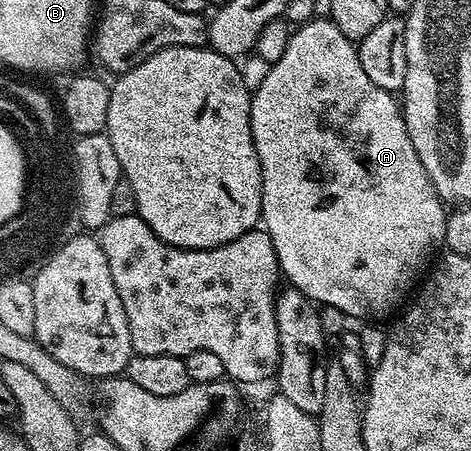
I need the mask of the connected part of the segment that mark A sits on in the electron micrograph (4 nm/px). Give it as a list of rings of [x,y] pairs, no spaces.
[[[315,16],[302,23],[297,30],[299,31],[288,40],[287,47],[280,52],[279,59],[272,64],[271,71],[260,80],[259,87],[254,87],[251,95],[251,131],[263,181],[261,222],[273,240],[282,277],[286,281],[288,278],[291,281],[288,283],[294,289],[301,291],[320,307],[339,308],[348,319],[375,318],[378,314],[389,313],[406,296],[407,286],[416,285],[415,277],[424,273],[423,265],[430,260],[435,246],[444,245],[448,211],[443,199],[433,188],[421,160],[417,160],[417,152],[413,149],[413,140],[409,140],[403,111],[396,95],[390,90],[379,90],[377,84],[373,84],[373,80],[365,76],[356,43],[349,41],[341,28],[337,28],[337,24],[327,16]]]

